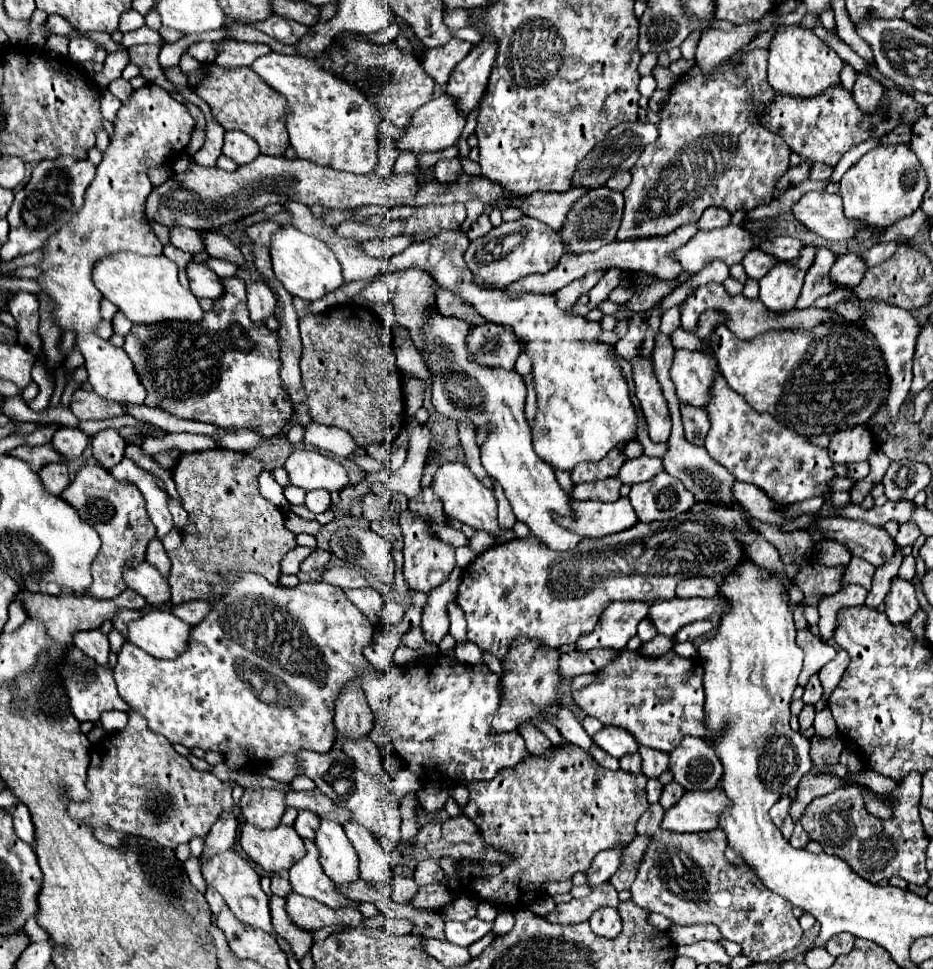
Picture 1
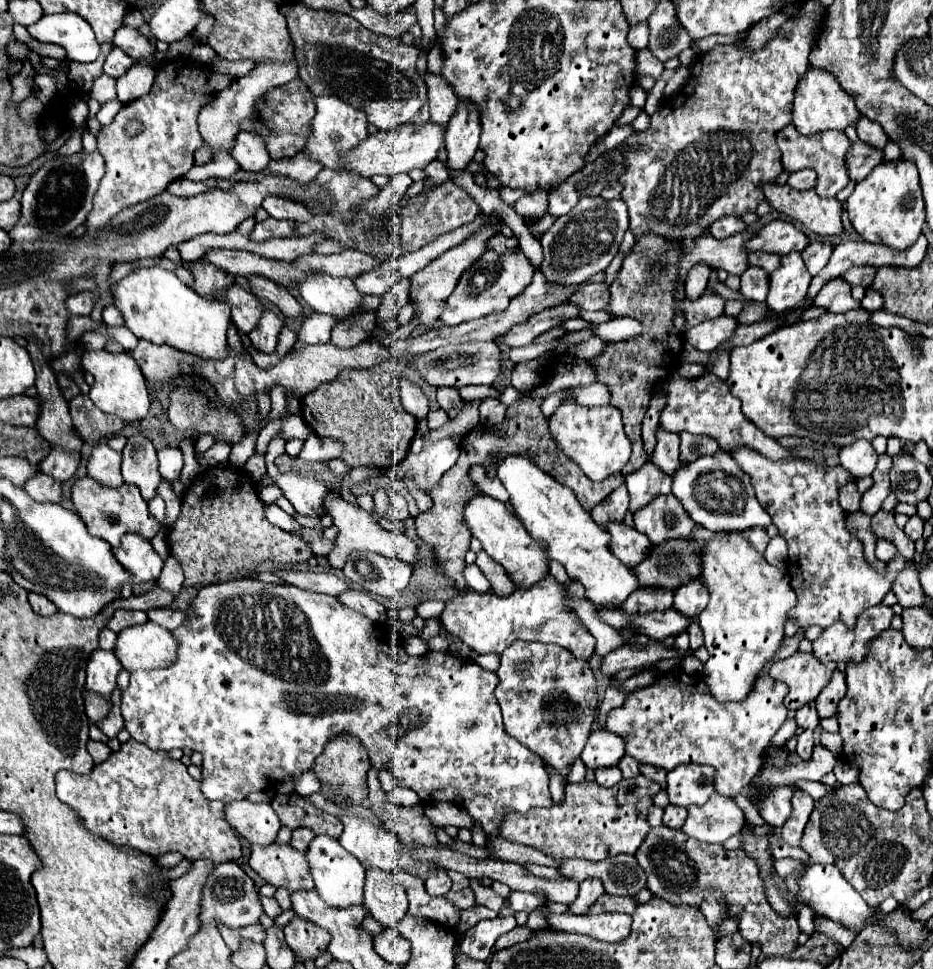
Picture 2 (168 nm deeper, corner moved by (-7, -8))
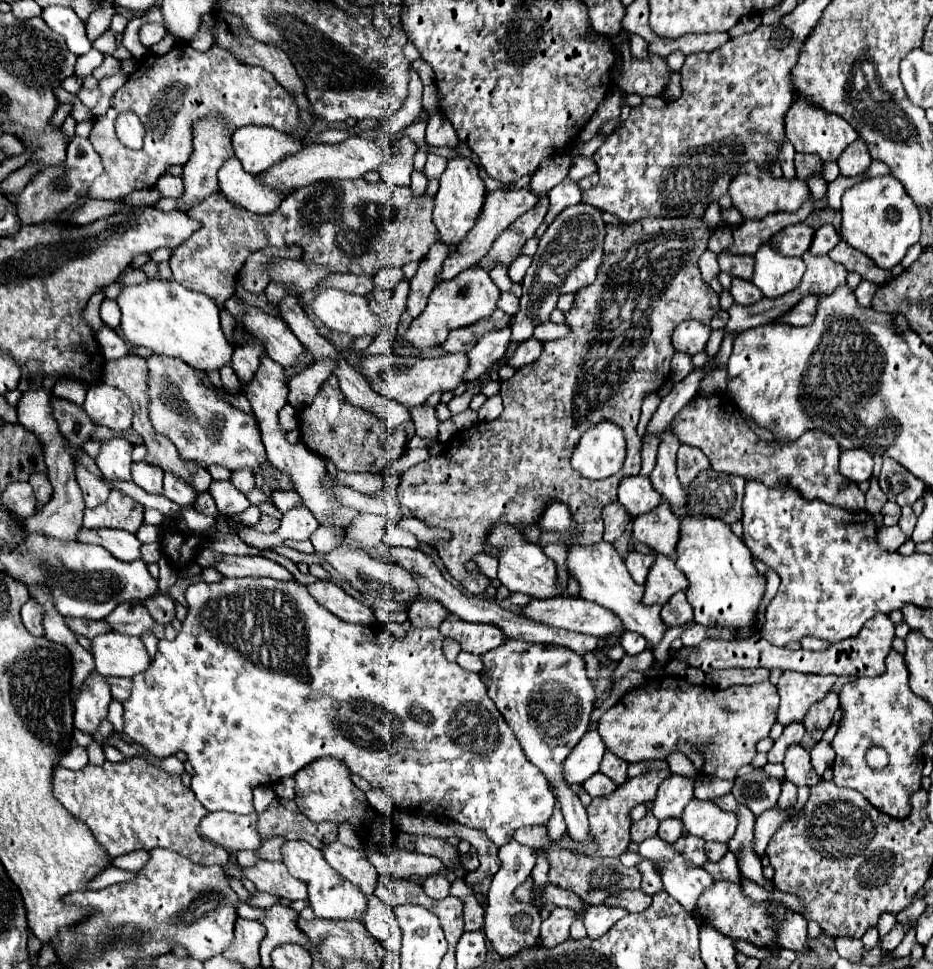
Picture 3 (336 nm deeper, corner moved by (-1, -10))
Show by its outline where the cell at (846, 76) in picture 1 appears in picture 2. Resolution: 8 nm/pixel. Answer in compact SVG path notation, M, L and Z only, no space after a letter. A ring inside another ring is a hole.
M855 125L848 126L844 132L852 142L851 150L847 154L849 178L859 182L861 178L869 176L871 170L883 160L883 148L871 148L869 144L863 144L857 137Z

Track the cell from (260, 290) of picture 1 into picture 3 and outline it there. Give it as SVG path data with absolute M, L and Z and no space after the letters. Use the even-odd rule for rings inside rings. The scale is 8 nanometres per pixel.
M251 342L247 346L241 346L239 350L235 350L233 354L233 362L231 368L235 370L237 378L241 384L249 384L259 368L259 356L263 354L263 344L261 342Z

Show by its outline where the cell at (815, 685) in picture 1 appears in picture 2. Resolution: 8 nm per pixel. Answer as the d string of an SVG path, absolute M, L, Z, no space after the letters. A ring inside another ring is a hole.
M813 702L807 704L807 708L799 708L795 718L797 718L797 724L799 724L801 728L811 728L811 730L815 730L817 724L819 724L819 714L815 712L815 704L813 704Z

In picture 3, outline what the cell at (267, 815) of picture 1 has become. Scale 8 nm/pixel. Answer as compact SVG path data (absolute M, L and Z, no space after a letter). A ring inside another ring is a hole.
M211 812L199 822L199 834L213 844L225 848L227 852L239 850L257 850L261 846L261 838L255 830L257 812L247 816L231 814L231 812Z

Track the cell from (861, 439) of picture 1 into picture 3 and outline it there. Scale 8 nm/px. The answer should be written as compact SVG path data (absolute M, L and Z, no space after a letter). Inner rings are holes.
M843 450L841 452L841 462L839 462L839 472L849 478L851 482L867 482L871 472L873 472L873 456L867 454L865 450Z

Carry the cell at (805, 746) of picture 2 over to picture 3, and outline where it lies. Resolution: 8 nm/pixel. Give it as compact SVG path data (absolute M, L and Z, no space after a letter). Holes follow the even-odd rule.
M791 746L785 754L783 766L787 770L785 778L789 782L793 782L795 786L815 786L817 782L821 782L821 776L813 770L811 760L809 760L809 752L803 746Z

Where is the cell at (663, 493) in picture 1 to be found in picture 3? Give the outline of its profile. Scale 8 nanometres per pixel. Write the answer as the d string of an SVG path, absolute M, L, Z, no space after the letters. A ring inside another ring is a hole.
M661 502L655 510L633 520L633 538L649 546L655 554L671 556L679 540L679 518Z

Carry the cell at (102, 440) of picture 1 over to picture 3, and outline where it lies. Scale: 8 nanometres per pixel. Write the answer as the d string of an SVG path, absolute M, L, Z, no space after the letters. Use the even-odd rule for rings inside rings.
M77 464L77 482L81 486L83 500L85 500L87 508L95 508L95 506L103 504L111 492L105 482L101 482L95 474L87 472L81 464Z

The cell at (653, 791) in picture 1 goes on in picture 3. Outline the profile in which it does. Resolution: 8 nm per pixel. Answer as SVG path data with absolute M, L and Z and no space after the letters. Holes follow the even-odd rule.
M647 814L643 820L639 820L639 822L635 822L631 826L631 832L629 832L631 834L631 842L641 844L645 838L649 838L651 834L657 832L657 826L659 826L659 820L653 814Z

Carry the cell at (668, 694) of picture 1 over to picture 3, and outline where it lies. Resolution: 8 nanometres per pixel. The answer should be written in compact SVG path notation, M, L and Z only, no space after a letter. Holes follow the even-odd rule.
M663 675L661 678L647 680L639 688L623 694L619 702L601 716L597 730L607 748L625 762L667 758L671 752L679 750L691 758L699 774L733 780L737 770L749 764L757 754L755 744L761 738L769 736L769 730L775 724L777 706L777 688L768 681L753 686L731 686L727 690L713 690L709 686L693 686L685 678Z

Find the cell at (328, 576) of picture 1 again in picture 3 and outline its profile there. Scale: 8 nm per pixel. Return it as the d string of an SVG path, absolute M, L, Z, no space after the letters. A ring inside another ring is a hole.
M223 556L223 560L213 562L213 568L229 578L241 576L269 576L277 580L293 580L293 574L281 564L263 556Z

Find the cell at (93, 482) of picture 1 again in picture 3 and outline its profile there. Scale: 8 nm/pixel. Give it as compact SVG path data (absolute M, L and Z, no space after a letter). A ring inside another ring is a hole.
M111 490L105 504L87 508L83 516L85 528L119 528L125 532L137 532L141 524L143 506L119 490Z

